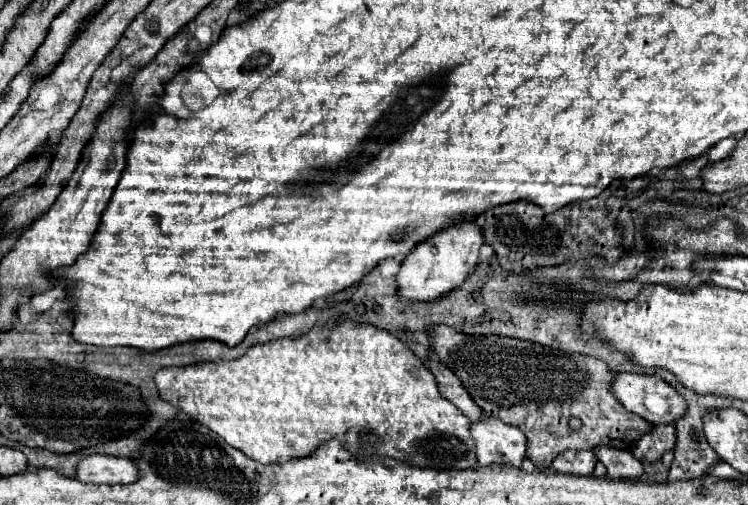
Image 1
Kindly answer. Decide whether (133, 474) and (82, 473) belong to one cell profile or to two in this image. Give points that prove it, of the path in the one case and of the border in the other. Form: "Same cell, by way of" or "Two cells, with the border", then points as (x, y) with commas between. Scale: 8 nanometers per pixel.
Same cell, by way of (102, 463)

